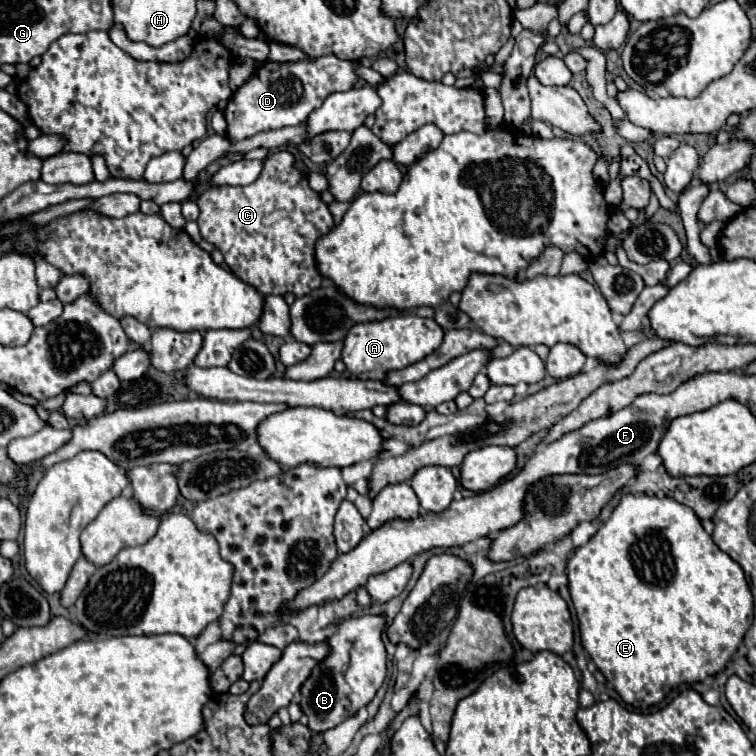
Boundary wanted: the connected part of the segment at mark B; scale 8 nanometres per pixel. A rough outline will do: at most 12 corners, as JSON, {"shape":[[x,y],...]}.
{"shape":[[382,616],[338,622],[300,688],[312,732],[366,706],[386,678]]}

